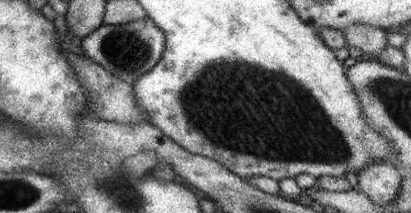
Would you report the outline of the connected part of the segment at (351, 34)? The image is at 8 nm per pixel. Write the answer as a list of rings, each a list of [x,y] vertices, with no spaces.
[[[352,25],[343,31],[348,47],[360,48],[364,53],[380,55],[389,46],[388,30],[367,25]]]

